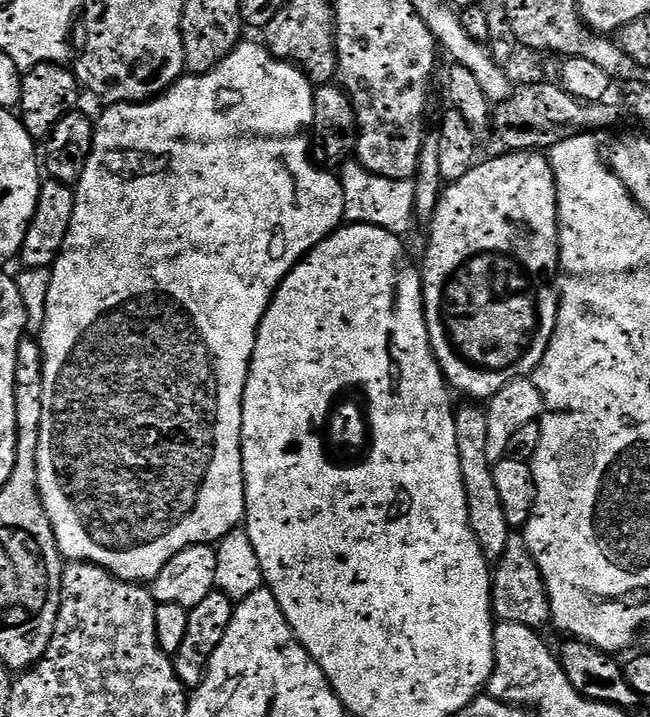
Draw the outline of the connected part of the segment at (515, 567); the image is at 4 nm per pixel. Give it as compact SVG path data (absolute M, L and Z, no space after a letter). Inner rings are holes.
M512 535L506 542L506 554L502 554L502 558L495 561L492 572L492 611L497 621L518 622L518 626L530 626L537 630L543 629L543 624L547 625L552 619L552 607L542 570L538 562L534 562L534 554L530 554L530 546L526 546L523 535Z

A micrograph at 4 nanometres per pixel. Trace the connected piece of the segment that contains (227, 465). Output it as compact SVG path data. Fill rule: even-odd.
M242 42L214 70L204 76L185 74L162 96L143 104L113 104L105 107L100 120L95 121L92 135L92 153L86 162L86 170L82 178L74 186L76 201L74 202L74 218L70 218L70 230L66 234L66 242L62 246L60 256L52 265L50 278L50 294L46 294L46 318L44 331L39 337L40 347L44 350L44 385L42 386L42 430L38 442L38 486L40 497L44 503L46 514L50 518L50 526L54 530L54 538L60 547L60 555L68 562L83 562L97 564L107 572L113 572L120 580L133 582L151 582L156 575L182 550L199 544L215 545L224 536L241 527L244 518L244 471L242 470L242 410L244 409L244 391L248 381L248 371L252 365L252 355L256 339L260 333L260 323L270 306L276 290L279 288L293 268L318 247L327 236L331 236L337 228L345 223L344 195L340 185L339 175L316 167L310 151L310 133L314 118L313 84L305 76L302 69L287 60L273 56L263 43L248 44Z

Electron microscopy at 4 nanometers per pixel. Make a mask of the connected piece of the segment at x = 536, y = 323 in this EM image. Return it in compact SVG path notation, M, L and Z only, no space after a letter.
M539 151L535 152L510 152L507 156L493 155L492 160L477 163L475 168L470 170L470 174L466 174L466 178L458 178L458 182L448 184L445 187L436 213L432 216L430 227L432 233L428 236L428 253L424 256L424 264L422 263L422 283L424 285L424 317L426 318L426 326L428 327L428 337L430 338L430 346L432 352L436 356L436 361L440 364L440 369L444 372L444 379L448 381L453 389L456 388L472 402L487 402L491 400L494 394L498 394L498 390L502 390L502 386L506 386L506 382L514 382L515 380L522 380L531 377L536 371L536 367L542 362L542 358L546 354L546 350L550 346L550 338L556 329L556 319L560 313L560 290L558 287L558 277L561 275L560 270L560 211L558 210L558 202L556 201L556 179L554 178L554 170L552 169L552 160L547 155L541 154Z

